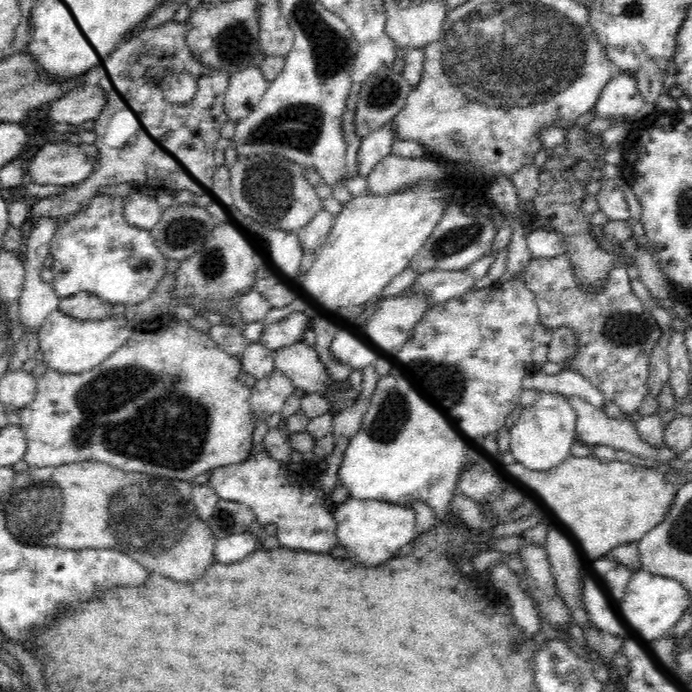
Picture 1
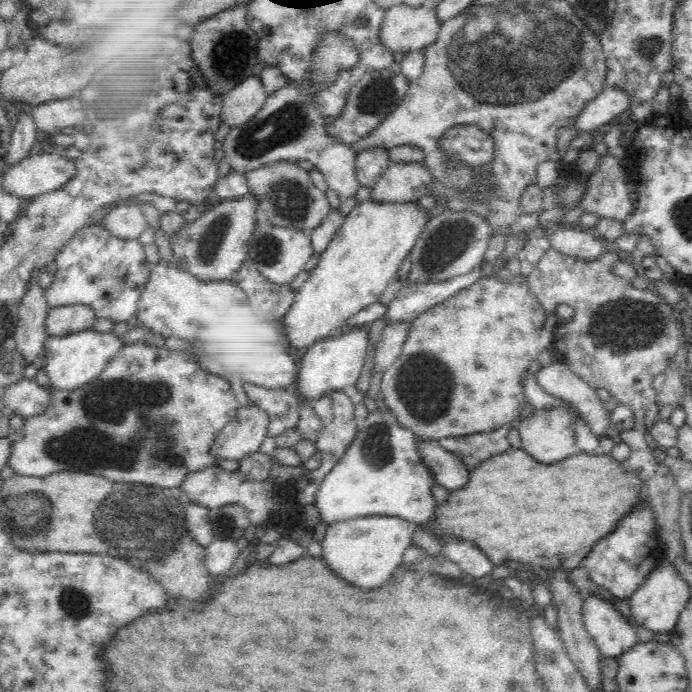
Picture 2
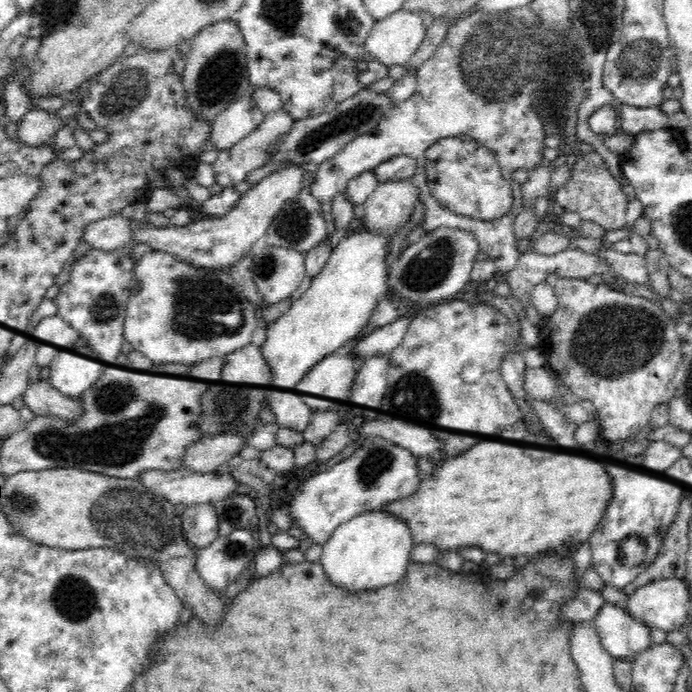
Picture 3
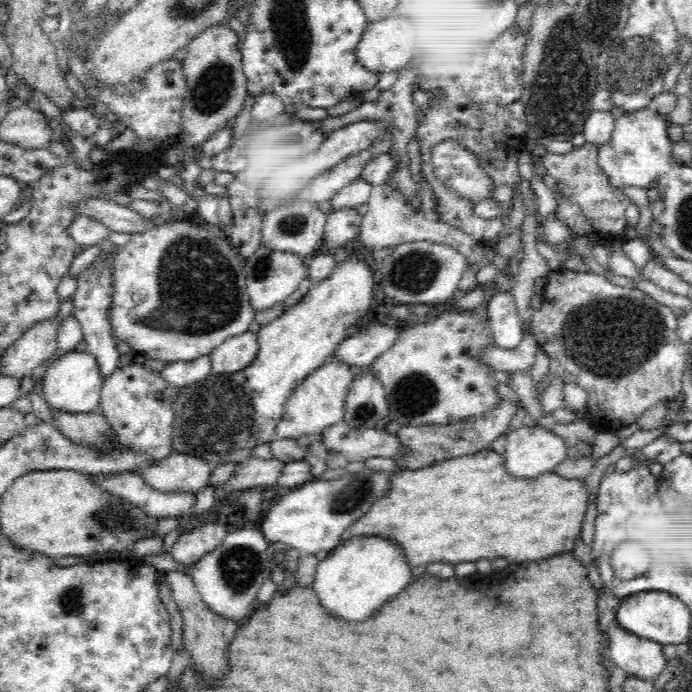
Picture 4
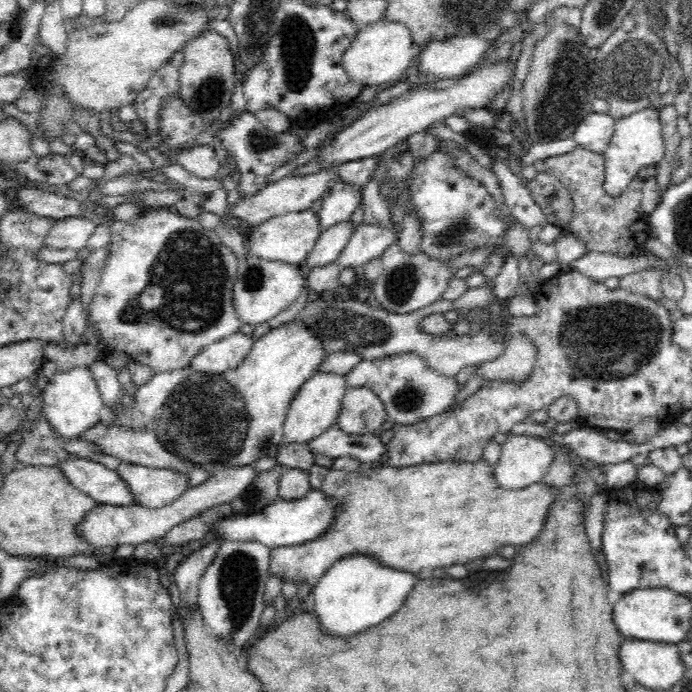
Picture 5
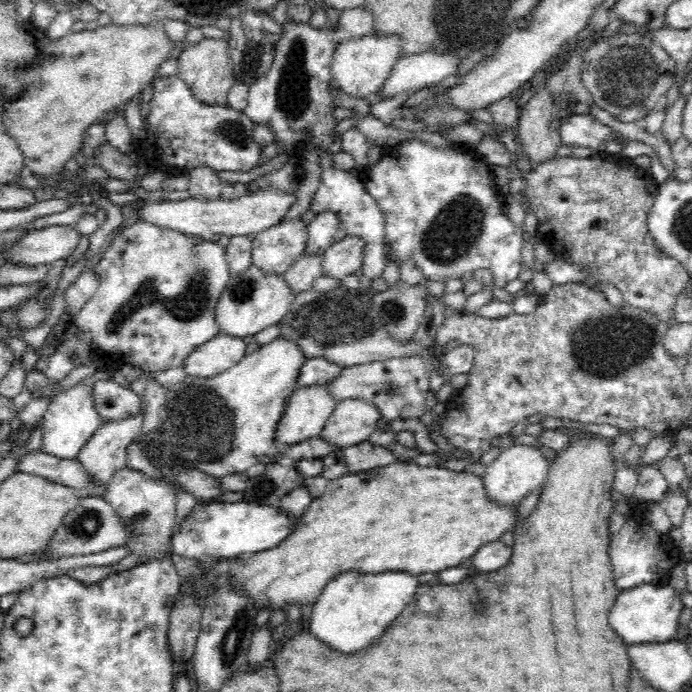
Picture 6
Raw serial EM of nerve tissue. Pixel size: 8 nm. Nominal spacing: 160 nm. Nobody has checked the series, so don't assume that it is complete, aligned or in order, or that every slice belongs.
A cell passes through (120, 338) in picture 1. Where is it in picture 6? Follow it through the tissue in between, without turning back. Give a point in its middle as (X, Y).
(70, 423)

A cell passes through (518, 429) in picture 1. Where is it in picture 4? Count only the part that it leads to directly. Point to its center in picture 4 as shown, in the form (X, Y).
(530, 452)

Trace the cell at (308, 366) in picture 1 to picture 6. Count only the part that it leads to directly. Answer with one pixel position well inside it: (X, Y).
(219, 354)

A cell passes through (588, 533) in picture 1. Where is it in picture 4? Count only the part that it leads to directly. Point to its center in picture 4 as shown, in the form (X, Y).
(466, 510)

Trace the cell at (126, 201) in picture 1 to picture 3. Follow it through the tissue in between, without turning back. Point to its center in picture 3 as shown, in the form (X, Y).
(110, 234)

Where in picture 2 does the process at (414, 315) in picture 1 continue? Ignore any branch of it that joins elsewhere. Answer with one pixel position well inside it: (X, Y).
(389, 348)

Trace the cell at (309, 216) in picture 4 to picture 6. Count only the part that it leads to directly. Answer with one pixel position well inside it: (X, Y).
(276, 249)

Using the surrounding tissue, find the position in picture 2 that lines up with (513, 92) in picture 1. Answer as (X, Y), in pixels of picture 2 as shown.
(518, 87)

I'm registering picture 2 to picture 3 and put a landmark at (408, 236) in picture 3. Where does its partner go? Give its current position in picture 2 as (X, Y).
(409, 231)

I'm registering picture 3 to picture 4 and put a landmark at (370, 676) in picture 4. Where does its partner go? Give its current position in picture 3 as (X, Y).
(372, 669)

